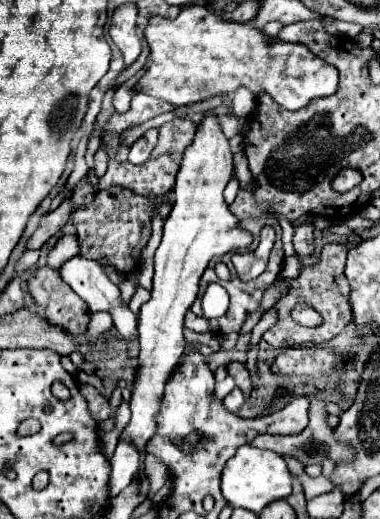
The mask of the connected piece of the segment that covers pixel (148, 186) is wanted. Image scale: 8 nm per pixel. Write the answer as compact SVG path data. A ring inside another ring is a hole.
M116 133L104 135L102 147L106 149L110 163L108 163L108 171L98 179L98 189L122 185L122 187L132 189L136 195L152 195L152 197L166 195L174 189L180 159L162 155L158 159L148 159L144 165L132 165L128 161L118 163L116 161L116 151L118 151Z

